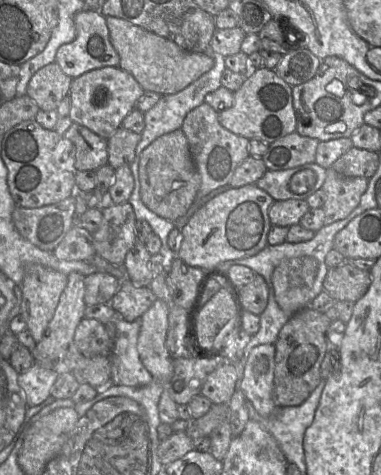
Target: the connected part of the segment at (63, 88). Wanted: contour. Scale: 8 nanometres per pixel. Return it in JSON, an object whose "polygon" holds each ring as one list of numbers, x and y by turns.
{"polygon":[[56,62,40,68,30,79,26,95,41,110,54,111,69,95,72,78,63,73]]}

